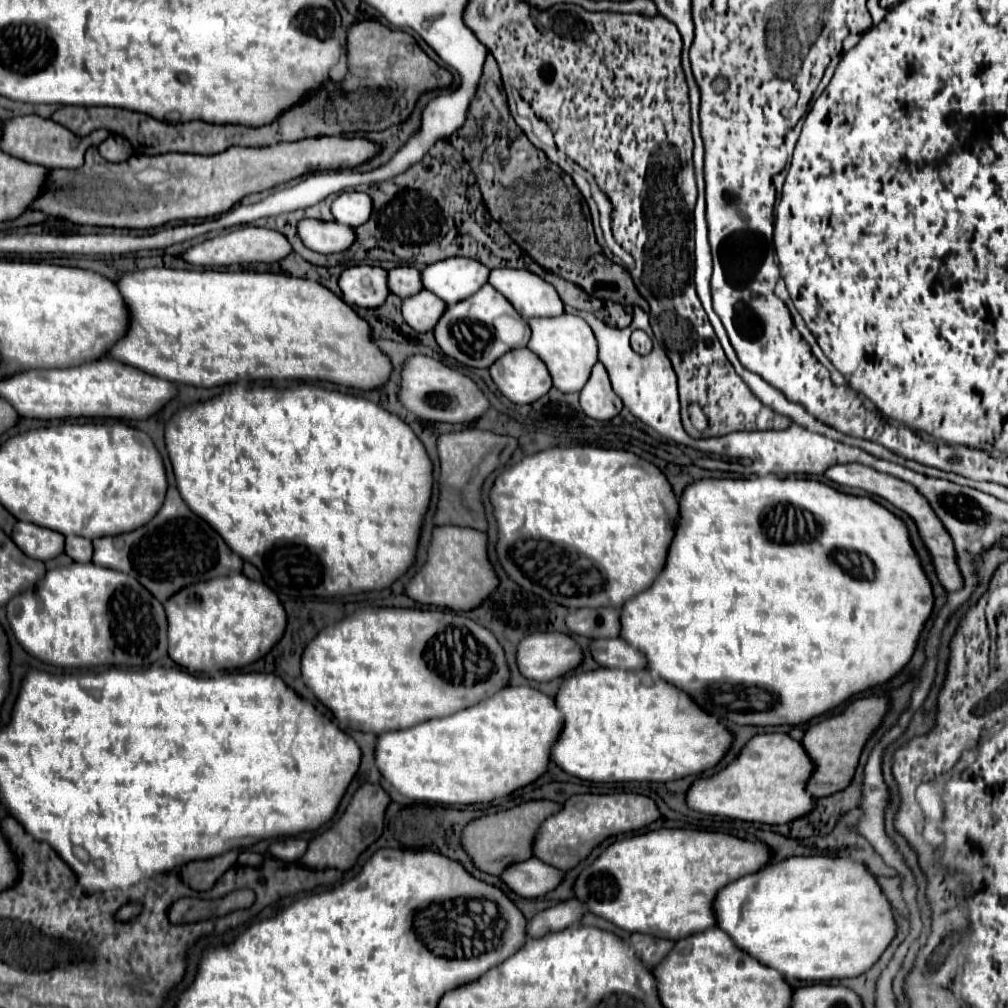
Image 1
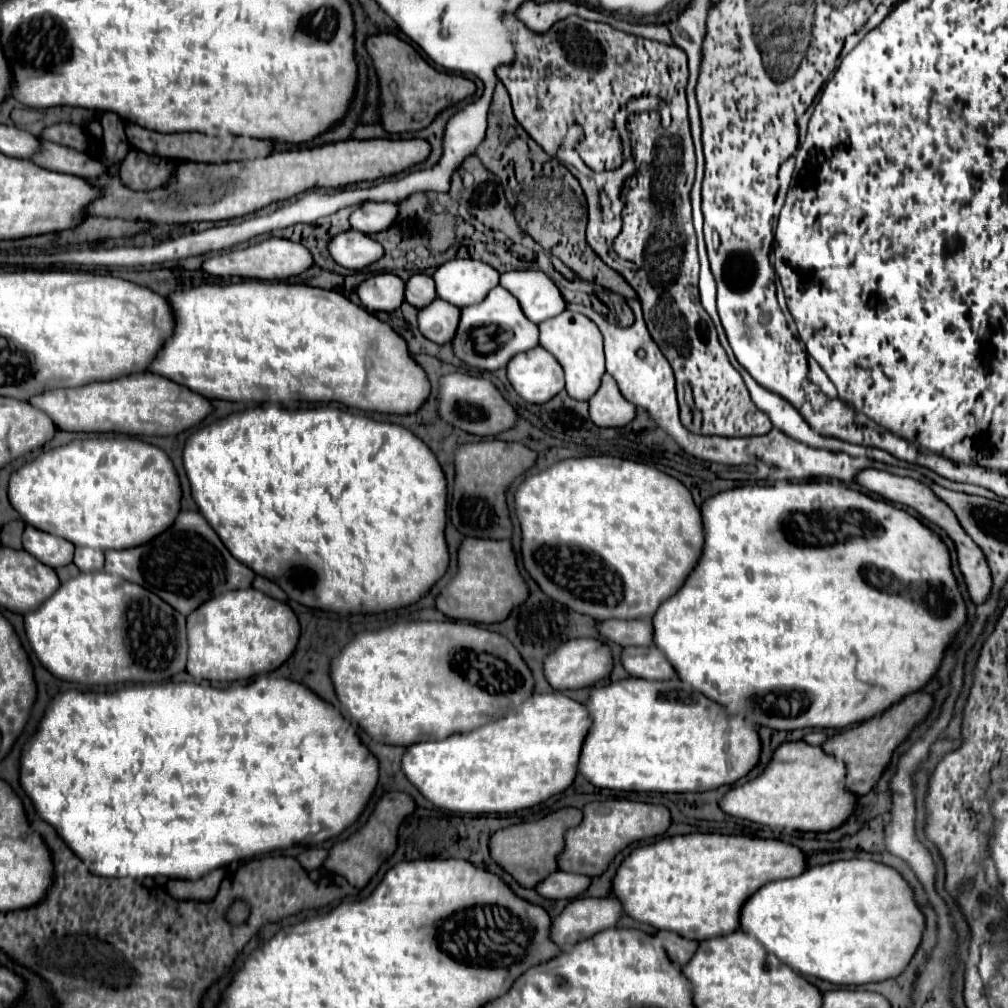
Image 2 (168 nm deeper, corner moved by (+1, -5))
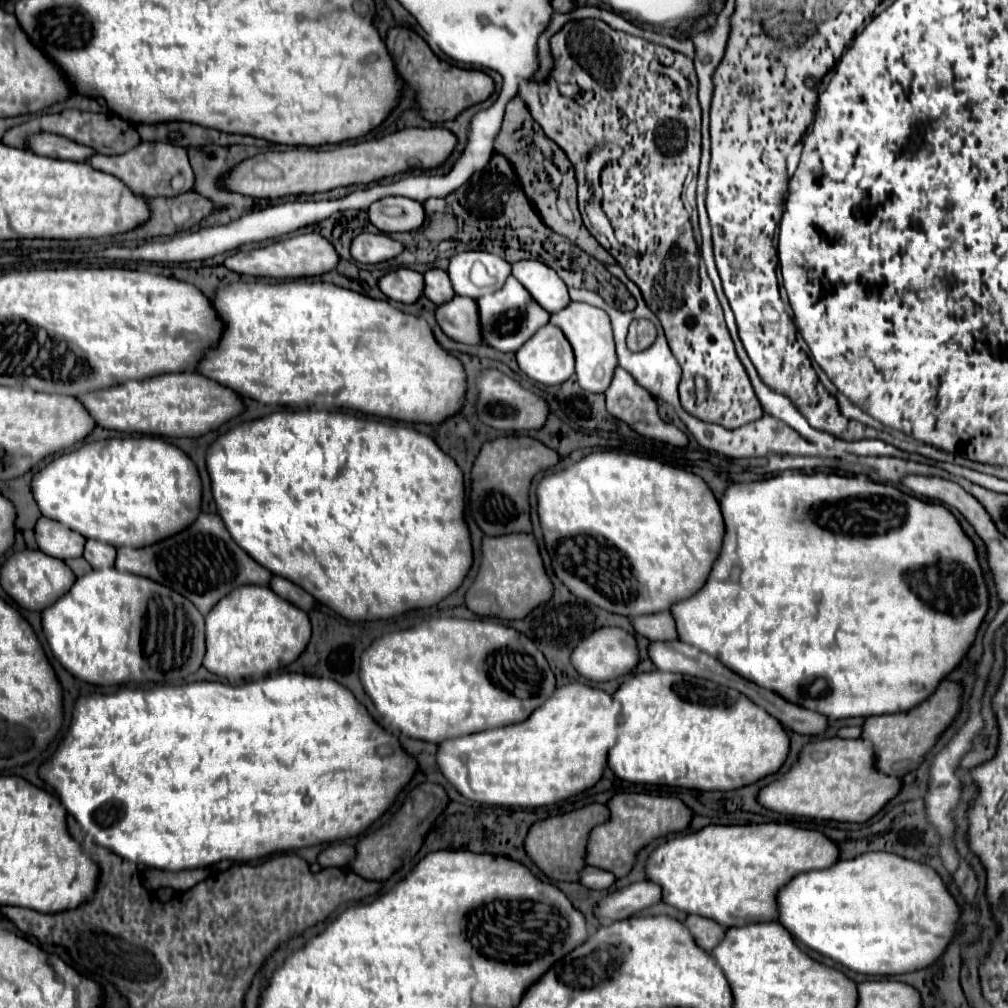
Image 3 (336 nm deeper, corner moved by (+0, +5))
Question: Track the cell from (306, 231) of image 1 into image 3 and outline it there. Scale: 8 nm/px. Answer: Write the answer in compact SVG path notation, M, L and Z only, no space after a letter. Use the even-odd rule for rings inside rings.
M364 232L358 234L352 244L350 244L350 254L356 262L362 264L378 264L384 260L394 258L396 254L402 252L402 244L392 240L386 234L372 234L372 232Z

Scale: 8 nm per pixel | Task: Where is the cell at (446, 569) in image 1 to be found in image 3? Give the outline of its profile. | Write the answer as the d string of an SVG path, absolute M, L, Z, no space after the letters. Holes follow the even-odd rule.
M532 534L484 536L480 560L480 570L464 596L466 608L474 614L500 620L520 620L552 596L552 582L542 566L542 558Z

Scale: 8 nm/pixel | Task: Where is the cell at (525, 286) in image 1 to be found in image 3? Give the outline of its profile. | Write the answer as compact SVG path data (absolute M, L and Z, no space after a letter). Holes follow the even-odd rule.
M520 260L512 264L512 276L530 292L530 296L546 310L558 312L570 304L566 284L560 276L538 260Z

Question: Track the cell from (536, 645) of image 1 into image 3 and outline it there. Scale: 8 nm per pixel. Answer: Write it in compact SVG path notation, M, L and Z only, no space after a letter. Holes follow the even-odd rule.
M600 628L600 630L592 632L590 636L586 636L584 640L578 642L578 646L570 654L570 664L574 666L574 670L580 676L584 676L592 682L614 680L618 676L628 674L638 664L636 640L630 632L626 632L622 628Z

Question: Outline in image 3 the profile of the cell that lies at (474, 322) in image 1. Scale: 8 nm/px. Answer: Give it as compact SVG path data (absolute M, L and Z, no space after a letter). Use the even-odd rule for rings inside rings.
M508 276L506 284L500 290L478 298L476 304L478 304L482 340L486 346L498 352L516 352L528 338L536 334L536 330L548 324L548 316L550 316L546 310L542 310L536 304L536 300L532 300L532 296L514 276Z

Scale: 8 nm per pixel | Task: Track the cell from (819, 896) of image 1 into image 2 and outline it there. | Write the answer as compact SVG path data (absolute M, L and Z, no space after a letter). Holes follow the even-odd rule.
M841 860L841 862L831 862L831 864L825 864L825 866L813 866L797 878L769 882L763 888L759 888L745 902L745 906L741 910L741 930L755 936L765 946L765 950L769 954L775 954L779 960L787 962L795 972L801 972L803 976L815 976L815 978L829 980L829 982L841 984L841 986L861 986L861 984L869 984L869 982L883 982L883 980L889 980L889 978L897 978L907 968L907 964L911 962L911 958L915 956L915 952L917 952L917 948L923 940L925 916L915 902L913 888L895 868L885 866L881 862L873 862L873 860Z

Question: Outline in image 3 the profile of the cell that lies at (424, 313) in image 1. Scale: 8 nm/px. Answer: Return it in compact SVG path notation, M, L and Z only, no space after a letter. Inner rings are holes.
M454 296L452 300L436 306L436 322L442 332L462 344L480 344L480 326L476 302L472 298Z

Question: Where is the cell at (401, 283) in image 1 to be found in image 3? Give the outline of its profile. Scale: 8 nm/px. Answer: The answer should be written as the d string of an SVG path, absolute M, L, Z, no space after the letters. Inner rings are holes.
M434 268L424 272L424 296L434 304L442 304L444 300L450 300L454 296L452 284L444 270Z

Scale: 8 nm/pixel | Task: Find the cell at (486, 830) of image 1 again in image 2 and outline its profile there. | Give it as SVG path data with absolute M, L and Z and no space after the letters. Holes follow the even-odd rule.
M563 808L555 814L549 814L537 822L525 822L511 828L497 830L491 836L491 856L493 860L509 872L521 886L535 888L549 874L557 872L557 858L565 848L565 832L575 828L583 820L583 812L577 808Z

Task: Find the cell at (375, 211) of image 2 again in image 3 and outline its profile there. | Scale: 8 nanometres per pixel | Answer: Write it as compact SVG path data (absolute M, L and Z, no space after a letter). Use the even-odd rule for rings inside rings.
M386 196L374 202L366 212L368 220L384 234L408 232L412 228L420 228L424 222L422 204L404 196Z

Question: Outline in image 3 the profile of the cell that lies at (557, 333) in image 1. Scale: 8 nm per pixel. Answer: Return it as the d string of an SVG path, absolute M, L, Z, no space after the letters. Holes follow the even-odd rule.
M570 302L564 310L550 314L550 324L562 330L566 340L570 342L576 358L576 376L580 386L586 392L604 392L612 380L612 372L618 366L616 352L614 352L614 340L612 340L612 328L608 314L596 306L588 306L584 302Z

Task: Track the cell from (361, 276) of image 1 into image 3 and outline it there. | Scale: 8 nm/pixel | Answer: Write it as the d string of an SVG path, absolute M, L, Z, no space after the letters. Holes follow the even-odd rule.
M400 268L400 270L388 272L386 276L382 276L378 280L378 288L390 300L412 304L422 294L422 274Z

